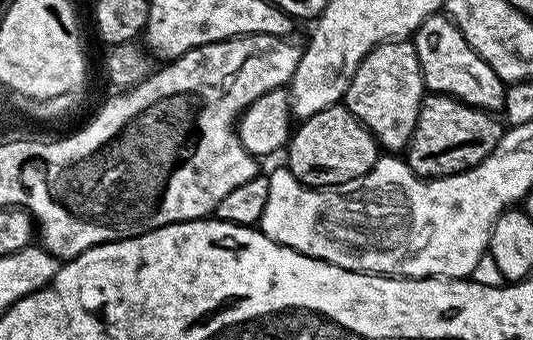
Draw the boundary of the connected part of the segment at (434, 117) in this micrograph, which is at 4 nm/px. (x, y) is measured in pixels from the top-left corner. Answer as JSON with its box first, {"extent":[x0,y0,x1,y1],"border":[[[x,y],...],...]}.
{"extent":[404,93,503,179],"border":[[[430,93],[420,105],[420,117],[416,117],[416,129],[412,133],[410,146],[404,152],[404,158],[406,164],[422,179],[439,179],[445,175],[455,175],[480,165],[484,157],[492,154],[498,142],[502,140],[503,130],[503,120],[497,114],[461,103],[459,99],[454,99],[450,95]]]}

